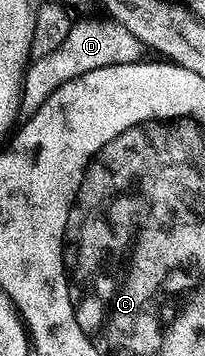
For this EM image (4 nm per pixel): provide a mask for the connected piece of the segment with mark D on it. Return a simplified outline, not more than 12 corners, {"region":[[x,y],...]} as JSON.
{"region":[[110,17],[80,19],[63,45],[25,68],[22,116],[67,81],[146,58]]}

